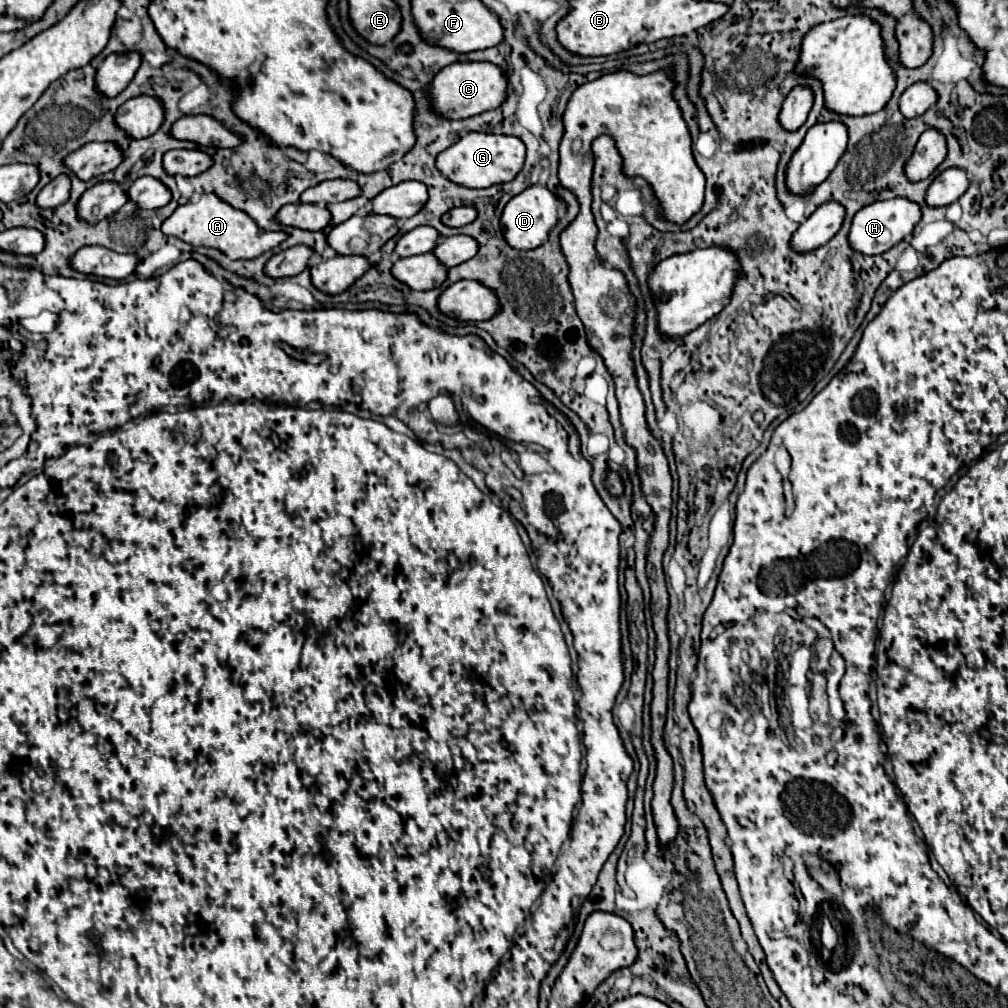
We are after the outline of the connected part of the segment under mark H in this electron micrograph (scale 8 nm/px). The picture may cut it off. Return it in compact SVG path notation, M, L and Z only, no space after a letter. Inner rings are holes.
M894 197L888 201L876 201L872 205L866 205L864 209L860 209L852 221L852 229L848 235L850 245L866 255L878 255L884 253L888 249L892 249L894 245L898 245L900 241L904 241L908 235L912 235L916 223L920 221L922 211L920 205L906 199L906 197Z

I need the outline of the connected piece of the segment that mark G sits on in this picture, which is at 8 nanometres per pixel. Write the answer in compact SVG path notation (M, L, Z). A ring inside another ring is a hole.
M468 133L458 143L448 147L436 157L436 167L450 181L464 187L490 187L496 183L512 181L524 165L524 143L512 135Z

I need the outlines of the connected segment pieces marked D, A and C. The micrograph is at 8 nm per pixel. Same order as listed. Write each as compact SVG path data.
M532 185L524 189L520 195L512 197L510 203L504 207L502 213L502 229L506 241L514 249L536 249L548 241L550 231L558 223L558 211L566 209L566 203L548 187L544 185Z
M204 193L198 201L188 201L186 205L180 205L168 221L162 225L164 235L174 235L194 247L216 247L222 253L226 253L232 259L254 259L262 255L264 251L270 251L278 247L284 239L284 231L266 231L258 227L252 217L240 209L234 209L230 203L220 199L216 193Z
M456 61L444 67L430 85L430 95L434 99L436 111L448 119L464 119L498 109L506 101L506 91L508 77L504 69L490 61Z

